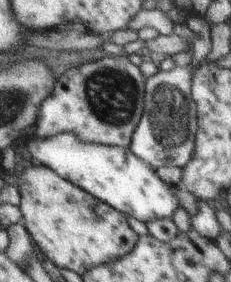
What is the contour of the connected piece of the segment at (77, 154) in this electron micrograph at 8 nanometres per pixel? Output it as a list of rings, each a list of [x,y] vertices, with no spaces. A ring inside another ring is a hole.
[[[61,132],[46,138],[34,136],[27,147],[36,162],[51,168],[72,185],[140,222],[170,218],[180,207],[174,197],[178,187],[162,182],[155,170],[147,167],[129,148],[85,141],[73,132]]]

